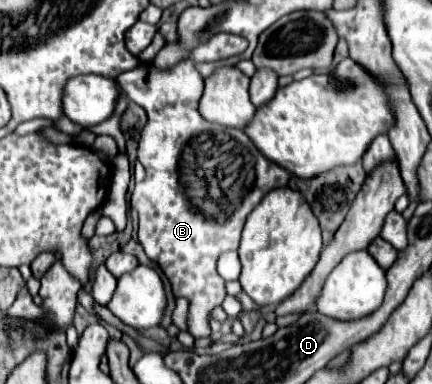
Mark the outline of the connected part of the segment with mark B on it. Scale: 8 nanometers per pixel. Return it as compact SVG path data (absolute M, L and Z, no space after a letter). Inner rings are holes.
M220 32L192 50L186 62L170 70L160 72L148 62L116 78L116 84L128 98L148 112L148 122L138 146L138 160L146 168L146 180L136 184L130 198L130 206L138 210L140 216L138 240L146 256L154 260L170 280L172 294L190 302L188 332L194 338L210 336L208 314L226 298L226 282L216 272L220 254L238 250L246 216L266 192L276 186L286 186L290 180L290 172L266 160L244 130L230 128L228 132L220 124L206 122L198 112L202 76L194 64L216 62L240 54L247 47L248 42L242 36ZM188 170L196 170L190 172L194 174L190 182Z

